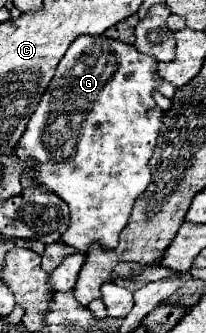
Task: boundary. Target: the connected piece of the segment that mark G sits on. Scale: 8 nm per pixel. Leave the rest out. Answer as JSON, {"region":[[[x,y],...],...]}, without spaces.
{"region":[[[80,35],[58,63],[52,85],[48,85],[48,93],[44,93],[32,121],[28,121],[16,155],[20,161],[36,161],[36,167],[26,171],[28,177],[36,185],[56,193],[70,207],[70,227],[62,237],[66,245],[82,253],[88,253],[94,243],[102,249],[116,249],[118,235],[128,223],[134,201],[152,181],[148,161],[162,127],[162,111],[152,97],[158,91],[158,81],[158,61],[154,57],[140,53],[134,45],[104,35]]]}

